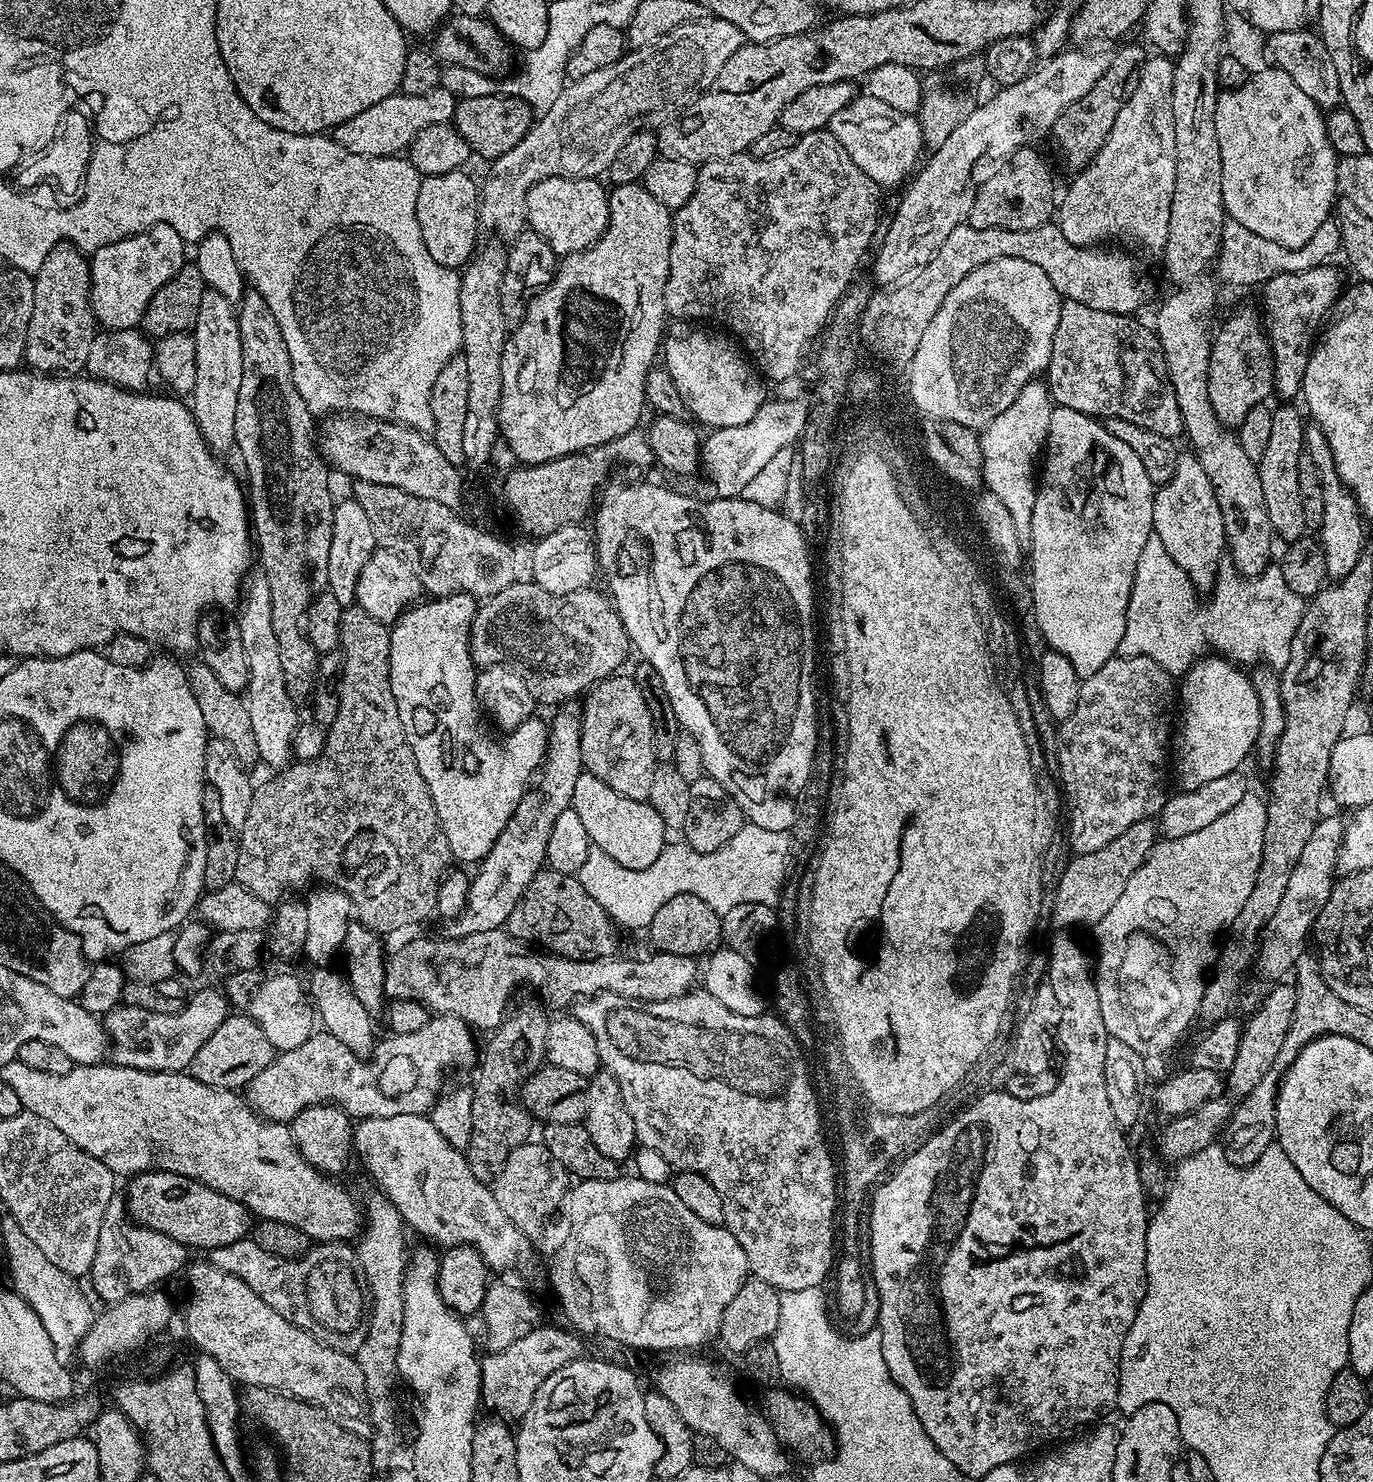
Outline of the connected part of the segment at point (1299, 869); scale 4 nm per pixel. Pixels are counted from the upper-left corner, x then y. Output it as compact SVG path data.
M1325 815L1314 826L1314 834L1306 841L1302 855L1298 858L1298 866L1294 866L1294 874L1290 874L1290 883L1282 894L1282 902L1274 909L1274 914L1264 924L1260 934L1260 947L1256 949L1254 972L1268 982L1280 982L1284 976L1295 969L1301 956L1305 955L1304 943L1309 943L1312 935L1312 924L1322 914L1322 906L1326 906L1326 898L1330 898L1330 890L1337 879L1336 859L1340 843L1344 837L1345 821L1336 816Z

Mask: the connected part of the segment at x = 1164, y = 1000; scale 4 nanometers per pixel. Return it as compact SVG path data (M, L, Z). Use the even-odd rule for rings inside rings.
M1249 794L1244 796L1236 806L1226 810L1226 814L1222 814L1222 818L1210 822L1210 826L1205 826L1204 829L1197 830L1194 834L1186 834L1186 838L1161 839L1152 847L1152 853L1146 858L1146 862L1142 862L1142 866L1138 866L1138 870L1134 870L1134 875L1130 877L1130 882L1126 882L1126 890L1122 890L1118 902L1114 902L1114 906L1110 906L1110 911L1094 926L1094 932L1096 932L1094 971L1098 986L1098 1006L1102 1006L1102 1022L1106 1022L1109 1037L1126 1042L1131 1049L1136 1050L1145 1058L1152 1058L1152 1056L1162 1055L1167 1048L1174 1047L1176 1039L1193 1027L1194 1021L1197 1019L1196 1011L1202 1002L1206 977L1214 964L1218 937L1227 929L1228 924L1238 914L1238 910L1242 910L1246 898L1250 898L1250 890L1254 890L1254 878L1258 874L1258 868L1262 862L1262 838L1266 838L1267 821L1267 803L1261 797L1259 800L1255 794ZM1174 1012L1176 1014L1184 1012L1182 1014L1184 1020L1180 1020L1178 1024L1168 1024L1170 1022L1168 1018L1174 1016Z

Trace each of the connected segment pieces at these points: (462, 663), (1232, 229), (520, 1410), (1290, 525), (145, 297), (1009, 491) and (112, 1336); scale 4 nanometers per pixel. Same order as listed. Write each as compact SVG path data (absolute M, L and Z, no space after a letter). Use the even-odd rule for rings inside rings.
M459 590L444 595L448 596L440 596L437 600L425 599L411 605L391 625L390 686L398 706L398 718L402 718L418 770L422 770L422 778L426 778L426 786L446 834L453 861L475 865L483 860L490 846L494 846L498 834L502 834L502 826L506 826L510 814L514 814L518 802L530 787L532 771L543 765L544 751L548 745L548 724L530 718L512 732L501 735L501 740L496 740L497 733L486 723L476 697L478 668L468 646L477 601L467 592Z
M1228 218L1224 221L1220 239L1220 255L1214 265L1214 272L1221 285L1256 284L1260 286L1265 280L1278 274L1321 267L1327 261L1324 260L1327 256L1332 256L1335 252L1337 255L1340 251L1340 228L1332 218L1329 218L1322 226L1318 226L1318 230L1310 238L1310 242L1306 242L1306 246L1291 250L1278 246L1278 242L1263 240L1258 234L1246 230L1246 226Z
M537 1326L530 1334L518 1338L511 1346L501 1352L488 1352L480 1361L480 1398L485 1409L493 1408L493 1413L504 1418L523 1418L530 1410L534 1394L562 1366L585 1359L584 1344L575 1331L564 1328L544 1328Z
M1296 406L1272 408L1270 439L1262 458L1258 461L1262 478L1262 494L1266 497L1266 514L1270 514L1270 526L1277 537L1284 542L1296 541L1306 532L1306 514L1302 514L1302 497L1298 490L1298 458L1305 455L1305 417Z
M155 224L133 236L122 238L118 242L110 242L98 251L91 253L92 266L92 313L96 316L97 325L105 329L134 328L143 321L146 306L150 306L150 298L174 278L174 274L186 262L184 256L186 242L169 224Z
M1037 378L1022 386L1018 398L998 414L979 433L984 459L984 483L987 491L997 495L1010 510L1014 526L1021 534L1030 530L1030 514L1034 512L1034 498L1038 483L1038 461L1045 451L1050 430L1054 401L1048 394L1048 385Z
M164 1290L139 1292L137 1296L126 1298L120 1304L105 1307L95 1317L89 1332L82 1338L78 1351L78 1360L88 1368L96 1368L122 1352L128 1352L139 1344L156 1336L172 1320L172 1304Z

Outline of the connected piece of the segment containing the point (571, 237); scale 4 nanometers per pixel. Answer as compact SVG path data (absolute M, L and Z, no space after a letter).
M551 176L545 180L539 180L537 184L532 185L532 188L528 192L528 197L526 198L526 210L528 211L526 217L527 227L531 229L531 231L538 233L538 235L540 235L541 238L556 252L557 257L563 258L571 256L574 252L586 250L594 242L598 242L600 240L600 235L608 228L608 217L610 215L608 211L608 192L606 191L606 188L603 188L603 186L600 185L600 183L601 181L599 179L587 180L586 178L574 178L572 180L569 176Z

